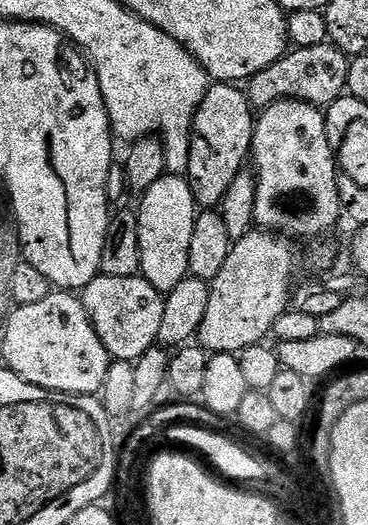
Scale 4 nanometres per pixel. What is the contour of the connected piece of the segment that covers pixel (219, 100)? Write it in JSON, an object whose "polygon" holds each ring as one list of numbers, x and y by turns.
{"polygon":[[213,82,209,86,206,97,202,97,202,105,198,105,196,116,192,122,190,161,188,162,188,170,186,172,190,189,201,208,216,209,223,203,230,185,234,185,234,177,238,177,238,173,245,170,246,164,249,162,252,154,252,138,255,132,256,119,254,118,254,108,248,102,247,94,239,86,231,83]]}

